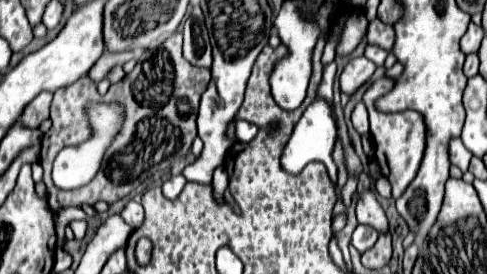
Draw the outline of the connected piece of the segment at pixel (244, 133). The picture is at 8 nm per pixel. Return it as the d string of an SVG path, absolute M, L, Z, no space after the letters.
M238 121L236 123L236 137L238 137L238 141L250 143L256 137L256 133L258 133L258 127L256 125L252 125L248 121Z

